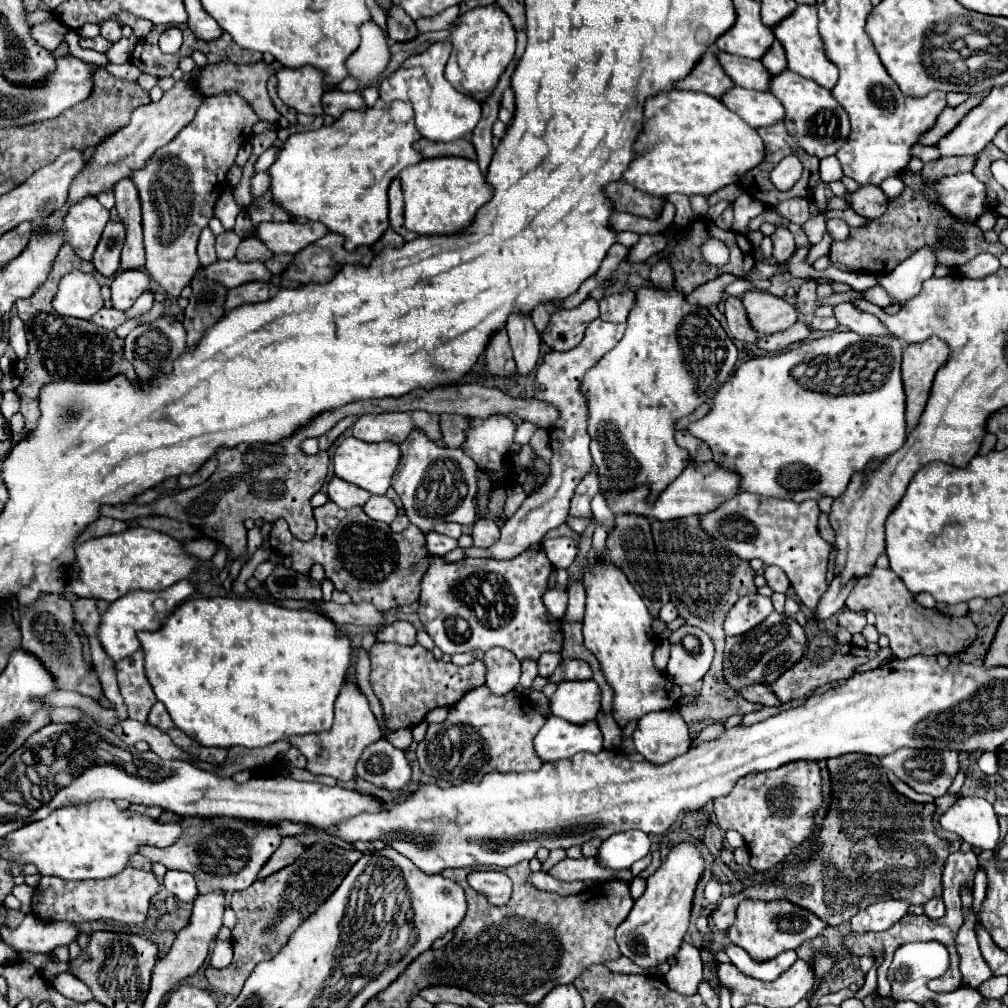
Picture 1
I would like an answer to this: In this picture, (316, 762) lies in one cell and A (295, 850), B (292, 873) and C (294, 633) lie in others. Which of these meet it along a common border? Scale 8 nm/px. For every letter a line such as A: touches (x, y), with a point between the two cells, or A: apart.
A: apart
B: apart
C: touches (332, 716)

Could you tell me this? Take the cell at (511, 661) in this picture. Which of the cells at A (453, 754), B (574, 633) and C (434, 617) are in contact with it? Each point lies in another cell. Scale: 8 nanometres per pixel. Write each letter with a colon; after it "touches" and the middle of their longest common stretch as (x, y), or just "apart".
A: touches (496, 693)
B: apart
C: touches (505, 649)

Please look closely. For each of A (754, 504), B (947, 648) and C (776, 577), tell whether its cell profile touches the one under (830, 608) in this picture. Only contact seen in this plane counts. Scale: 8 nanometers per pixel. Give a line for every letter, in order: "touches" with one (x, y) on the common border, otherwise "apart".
A: touches (819, 598)
B: touches (849, 594)
C: apart

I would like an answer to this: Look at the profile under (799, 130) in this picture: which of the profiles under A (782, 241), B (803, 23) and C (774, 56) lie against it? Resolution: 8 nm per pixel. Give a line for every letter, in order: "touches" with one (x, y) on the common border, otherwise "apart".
A: apart
B: touches (809, 79)
C: touches (780, 73)

